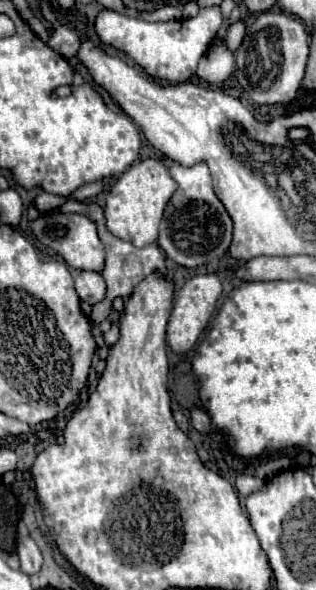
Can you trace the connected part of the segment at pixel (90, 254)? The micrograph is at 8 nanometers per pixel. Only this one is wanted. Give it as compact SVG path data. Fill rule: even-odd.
M63 213L63 215L55 215L55 217L39 217L31 223L31 231L35 233L35 237L51 247L55 253L59 253L67 265L75 267L75 269L89 269L89 271L97 271L101 273L105 267L105 247L103 241L99 237L97 231L97 223L91 221L87 215L81 213Z

